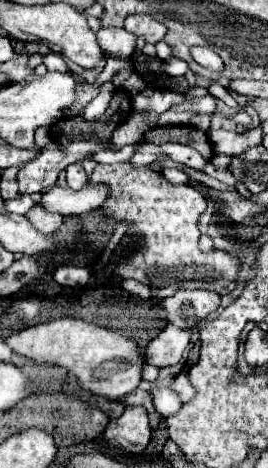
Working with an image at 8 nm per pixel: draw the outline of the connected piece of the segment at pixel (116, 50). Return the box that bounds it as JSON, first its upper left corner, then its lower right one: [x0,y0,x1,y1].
[97,26,135,58]

